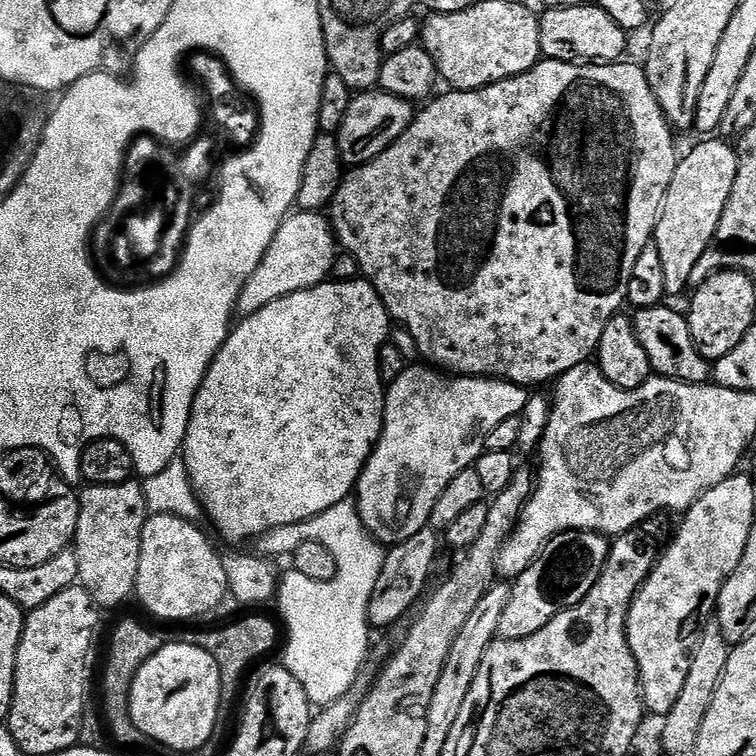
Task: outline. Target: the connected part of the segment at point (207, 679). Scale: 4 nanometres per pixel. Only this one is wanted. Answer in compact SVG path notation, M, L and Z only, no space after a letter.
M199 643L157 647L132 679L128 712L149 741L176 752L196 752L208 744L220 720L220 671L215 655Z

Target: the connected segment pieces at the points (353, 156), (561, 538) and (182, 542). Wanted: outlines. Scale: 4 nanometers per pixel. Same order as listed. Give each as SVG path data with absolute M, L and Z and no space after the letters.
M364 90L353 95L350 110L346 110L346 118L338 133L341 160L348 166L369 164L412 125L413 119L413 105L402 98L391 96L386 91Z
M560 532L552 537L535 562L521 576L515 577L511 585L510 602L506 610L502 610L499 639L521 640L530 634L538 634L538 630L542 630L542 626L546 626L546 622L553 620L559 612L578 606L578 602L582 602L582 598L590 594L594 582L598 582L608 561L609 551L609 537L602 536L599 532Z
M149 515L148 520L144 524L142 530L142 550L140 551L140 557L138 558L138 578L136 579L136 590L134 593L135 599L140 599L140 604L149 612L152 616L157 616L160 620L196 620L199 616L204 616L207 612L212 612L224 598L229 595L228 584L226 578L226 572L223 569L223 564L220 561L221 553L216 552L214 545L208 541L208 536L202 529L196 528L197 526L193 521L184 519L182 517L176 517L172 515Z

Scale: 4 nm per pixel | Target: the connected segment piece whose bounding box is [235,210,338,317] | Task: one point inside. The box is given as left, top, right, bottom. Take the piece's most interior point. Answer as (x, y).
(303, 253)

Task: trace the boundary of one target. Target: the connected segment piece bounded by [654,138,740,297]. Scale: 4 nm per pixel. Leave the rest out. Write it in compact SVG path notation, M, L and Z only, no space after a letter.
M716 138L701 139L704 140L701 144L694 145L685 156L683 153L677 159L674 178L670 178L664 205L660 208L654 243L658 258L662 258L662 274L669 297L689 291L694 266L698 266L698 258L702 258L715 241L726 202L734 190L734 178L740 169L737 149L724 140L712 139Z

